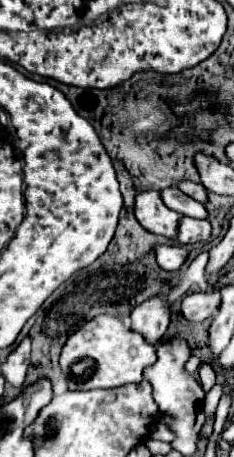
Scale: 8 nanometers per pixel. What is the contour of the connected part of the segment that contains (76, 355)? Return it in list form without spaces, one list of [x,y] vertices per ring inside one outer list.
[[[98,315],[72,333],[62,347],[60,367],[66,371],[68,387],[72,391],[108,389],[126,383],[140,383],[144,369],[154,365],[156,349],[140,333],[134,333],[122,323],[118,315]]]

